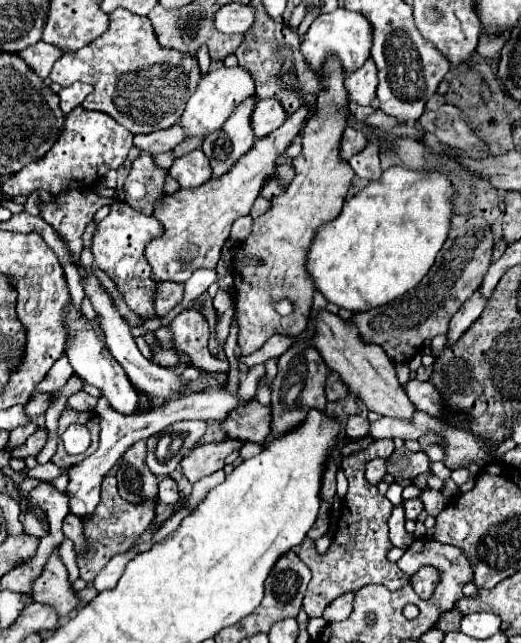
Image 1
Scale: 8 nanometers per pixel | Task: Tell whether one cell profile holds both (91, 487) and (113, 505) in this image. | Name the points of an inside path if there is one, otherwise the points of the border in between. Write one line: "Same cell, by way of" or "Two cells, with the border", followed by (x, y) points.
Two cells, with the border (82, 517), (91, 515), (95, 511), (95, 508), (97, 507), (97, 504), (99, 504), (101, 499), (102, 481), (104, 480), (104, 477), (108, 475)

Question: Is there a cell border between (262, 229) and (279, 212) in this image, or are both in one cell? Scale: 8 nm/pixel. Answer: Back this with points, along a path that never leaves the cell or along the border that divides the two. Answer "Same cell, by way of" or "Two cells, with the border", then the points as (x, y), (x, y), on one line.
Same cell, by way of (271, 222)

